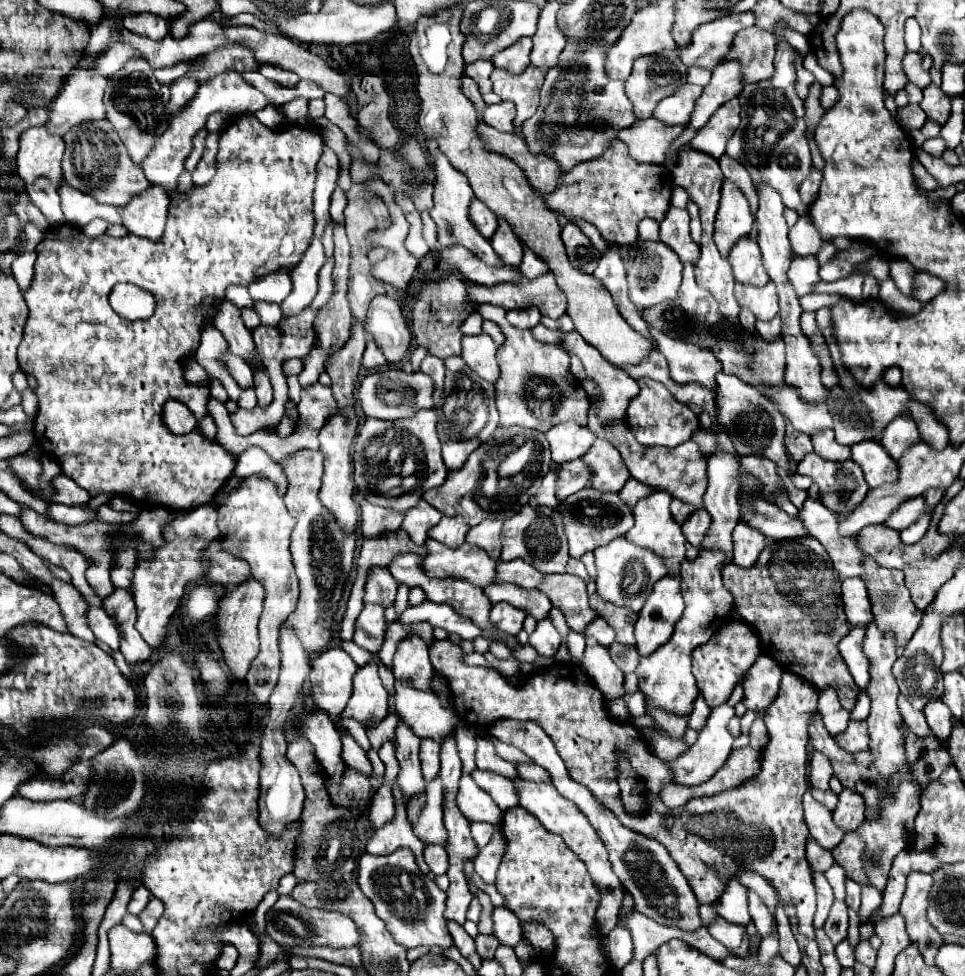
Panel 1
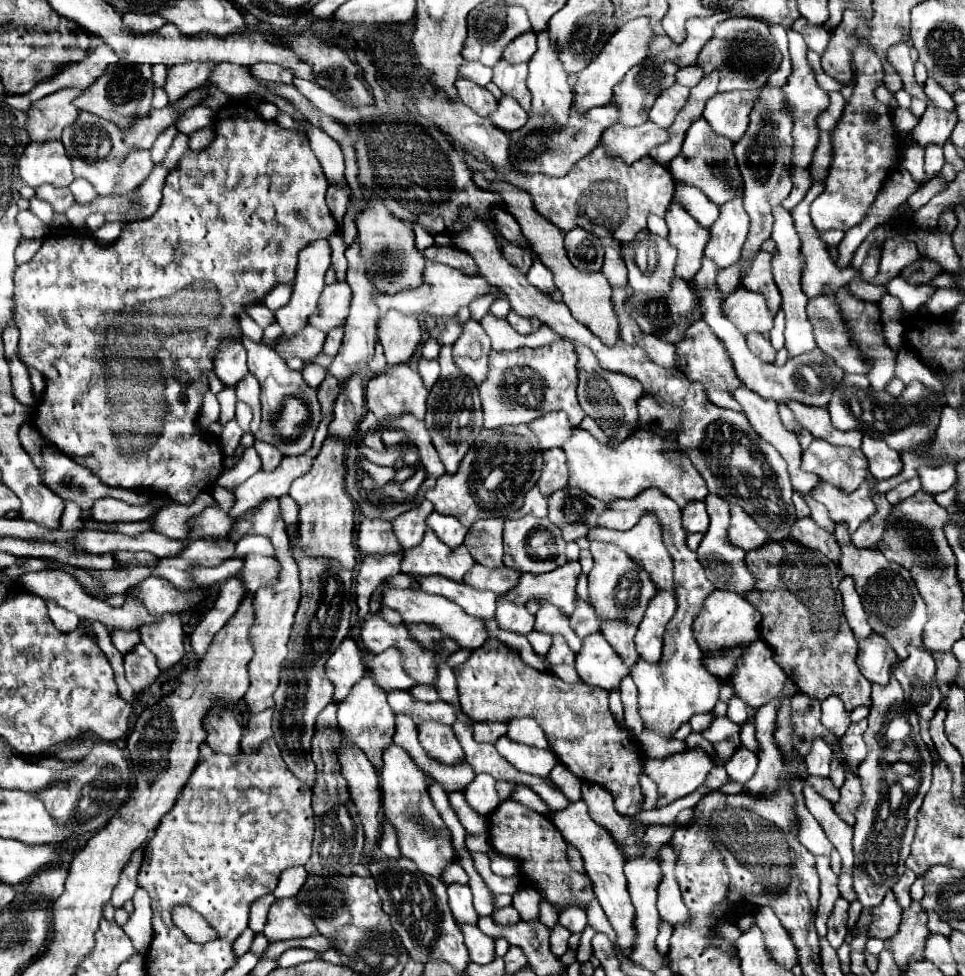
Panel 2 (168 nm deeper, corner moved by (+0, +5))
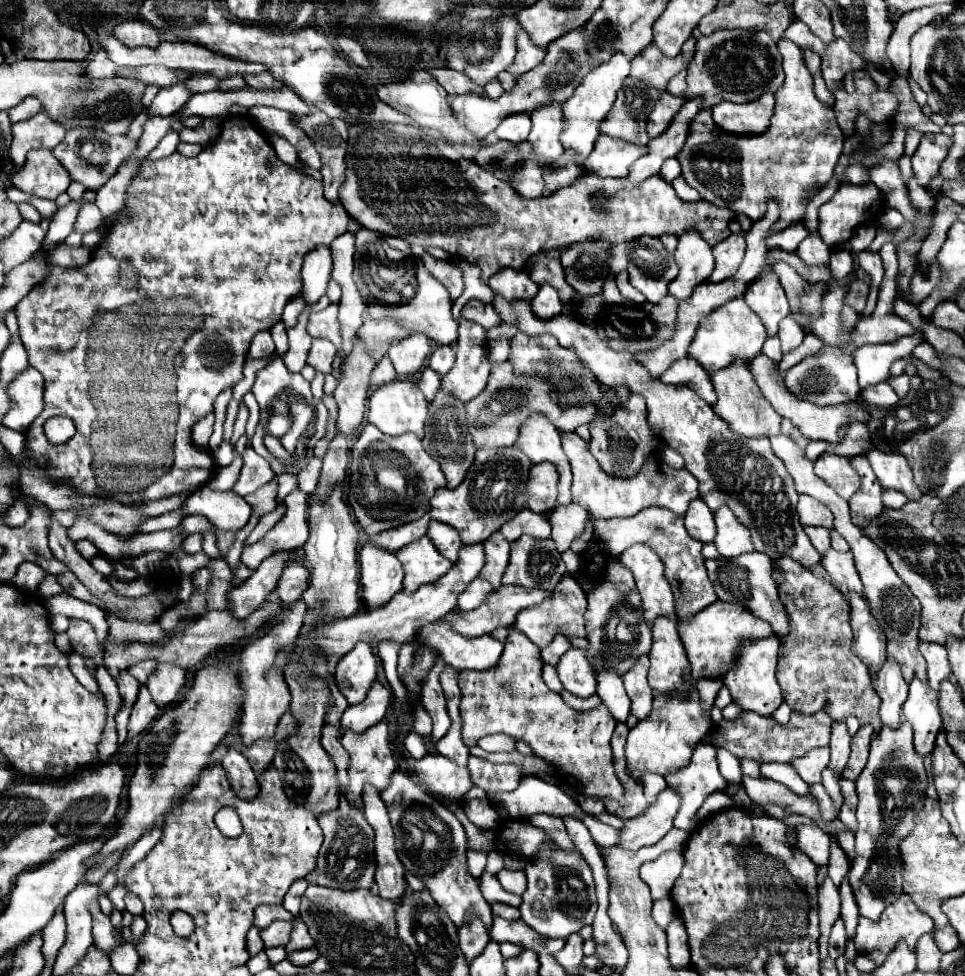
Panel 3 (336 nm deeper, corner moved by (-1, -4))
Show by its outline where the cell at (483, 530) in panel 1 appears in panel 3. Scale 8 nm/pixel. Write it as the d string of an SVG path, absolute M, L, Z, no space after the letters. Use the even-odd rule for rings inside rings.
M496 531L494 535L490 535L484 543L484 555L486 555L486 563L480 571L480 577L490 581L496 589L500 587L500 579L504 575L504 569L508 565L508 555L510 555L510 543L502 537L500 531Z

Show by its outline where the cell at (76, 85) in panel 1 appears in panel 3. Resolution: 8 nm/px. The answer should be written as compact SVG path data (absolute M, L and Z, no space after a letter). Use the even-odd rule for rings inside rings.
M38 113L28 121L12 125L12 149L10 159L16 167L26 161L26 153L32 149L54 149L66 137L66 127L48 117L48 113Z

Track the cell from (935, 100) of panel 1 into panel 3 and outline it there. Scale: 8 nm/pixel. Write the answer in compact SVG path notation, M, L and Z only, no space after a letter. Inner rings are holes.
M920 143L912 155L912 169L916 181L926 187L930 179L938 173L940 163L948 155L948 143Z

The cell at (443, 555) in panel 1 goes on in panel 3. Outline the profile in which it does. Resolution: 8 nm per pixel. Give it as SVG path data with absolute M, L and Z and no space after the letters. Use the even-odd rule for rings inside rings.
M422 537L410 543L402 551L398 551L396 557L400 559L404 573L406 573L404 577L406 593L414 593L420 585L436 583L442 575L450 571L450 567L454 567L452 561L448 561L446 557L438 553L430 537Z

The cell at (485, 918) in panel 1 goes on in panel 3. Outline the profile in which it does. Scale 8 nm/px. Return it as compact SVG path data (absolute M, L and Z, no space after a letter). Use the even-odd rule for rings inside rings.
M556 845L544 847L534 859L526 865L526 877L528 877L528 889L522 895L520 915L522 921L526 921L534 931L538 931L544 937L570 937L584 925L592 925L594 913L596 913L596 895L594 895L594 881L592 871L578 855L578 851L562 851Z

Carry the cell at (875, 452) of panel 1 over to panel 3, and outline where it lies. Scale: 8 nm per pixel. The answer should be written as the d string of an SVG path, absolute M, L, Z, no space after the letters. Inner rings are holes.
M870 449L866 453L866 457L868 457L868 461L870 461L870 465L872 465L872 469L884 489L900 491L900 493L908 495L908 499L912 499L912 501L922 497L920 489L912 481L912 471L910 471L904 455L882 453L878 449Z

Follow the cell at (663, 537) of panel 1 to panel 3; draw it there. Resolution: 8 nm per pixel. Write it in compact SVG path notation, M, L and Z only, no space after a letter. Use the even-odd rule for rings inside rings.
M632 545L618 555L618 561L632 571L636 589L640 591L646 623L652 627L654 619L664 615L676 621L674 595L664 575L664 563L648 545Z

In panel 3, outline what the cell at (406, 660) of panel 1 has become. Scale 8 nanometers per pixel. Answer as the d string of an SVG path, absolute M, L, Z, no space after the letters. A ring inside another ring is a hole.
M374 681L366 699L358 705L350 705L346 707L344 715L342 715L342 733L346 729L352 729L352 731L364 731L366 727L372 727L374 723L382 721L388 713L388 707L392 703L392 691L390 687L382 685L380 681Z

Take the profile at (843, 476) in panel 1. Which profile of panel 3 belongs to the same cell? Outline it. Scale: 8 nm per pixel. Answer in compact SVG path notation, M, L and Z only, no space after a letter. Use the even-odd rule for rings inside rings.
M834 453L820 455L814 463L814 473L844 499L850 499L860 487L860 477L854 467L850 467L850 461Z

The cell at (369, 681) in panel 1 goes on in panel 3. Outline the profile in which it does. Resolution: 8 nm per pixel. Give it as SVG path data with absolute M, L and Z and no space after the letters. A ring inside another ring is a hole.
M380 721L378 725L362 731L362 733L354 733L354 731L346 731L342 737L342 743L346 747L346 751L350 753L350 765L348 765L348 775L350 775L350 787L346 789L346 797L360 805L362 803L362 787L366 785L374 785L378 789L384 789L388 785L388 779L392 775L392 771L398 767L396 765L396 755L390 749L390 729L386 721Z

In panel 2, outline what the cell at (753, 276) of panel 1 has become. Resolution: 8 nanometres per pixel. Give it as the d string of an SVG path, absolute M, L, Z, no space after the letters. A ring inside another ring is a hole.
M757 252L755 260L751 262L749 270L743 276L741 282L747 290L751 292L759 292L765 296L767 306L773 314L779 312L781 308L781 294L777 290L777 284L773 280L773 272L771 272L771 254L769 252Z

